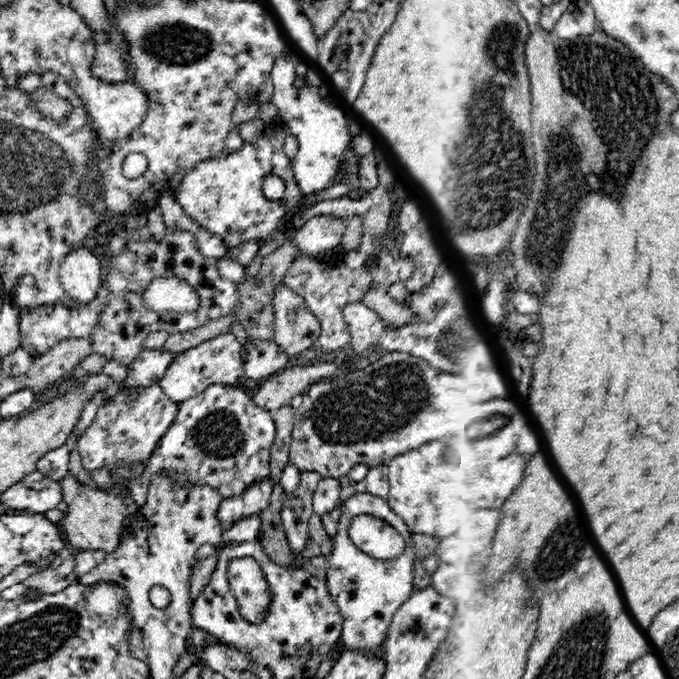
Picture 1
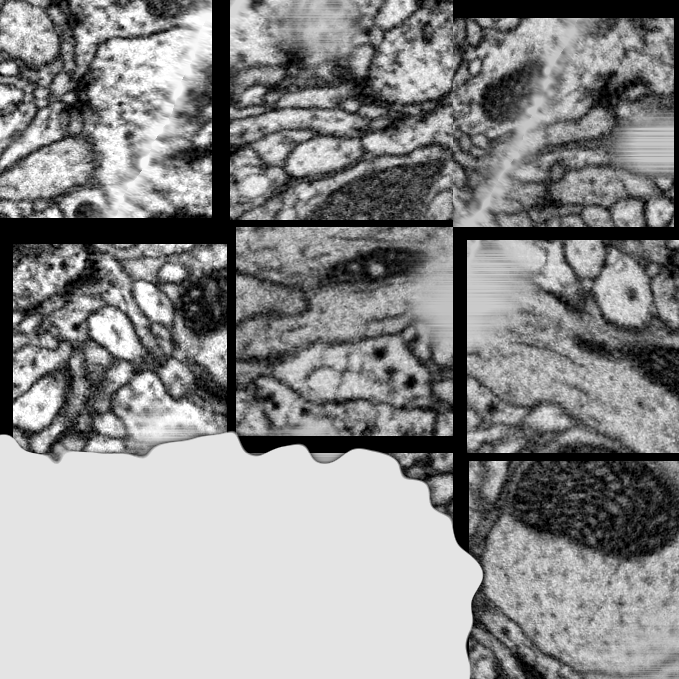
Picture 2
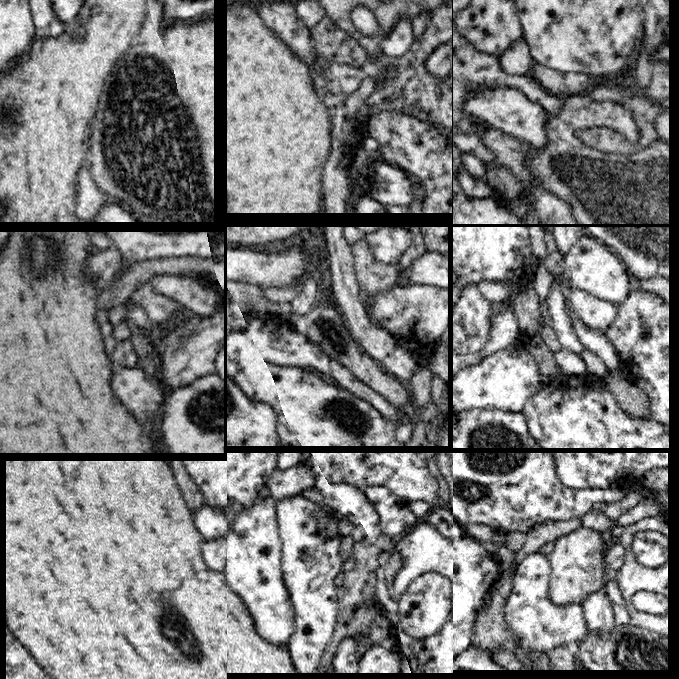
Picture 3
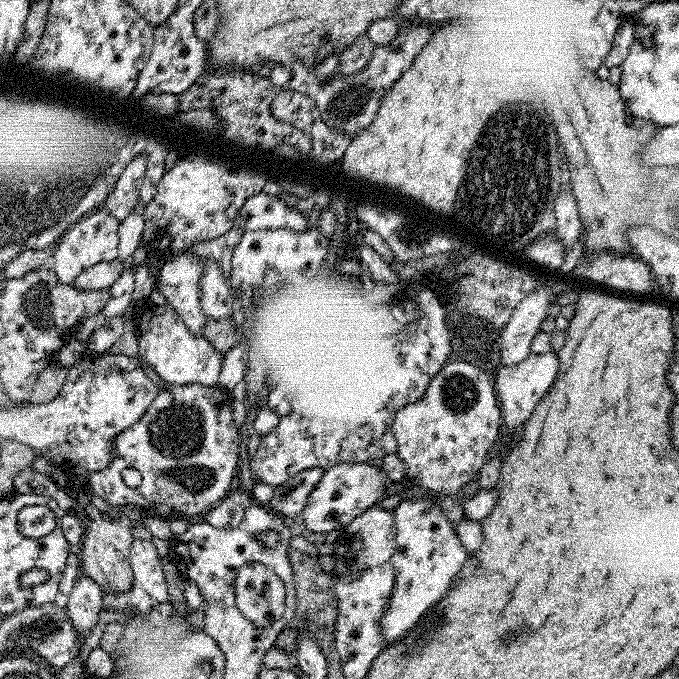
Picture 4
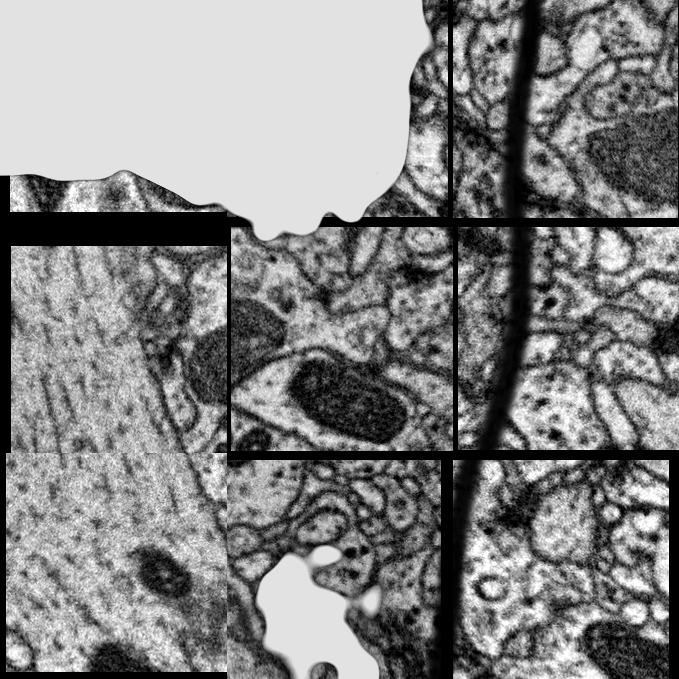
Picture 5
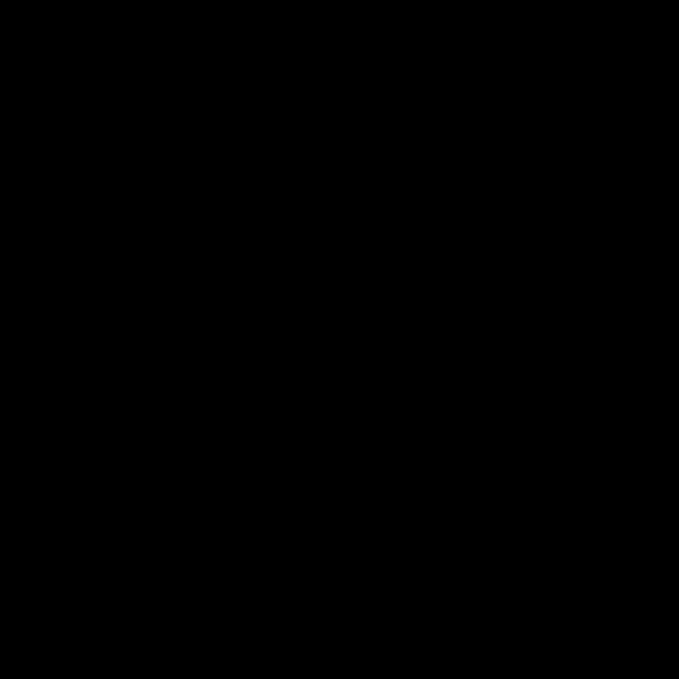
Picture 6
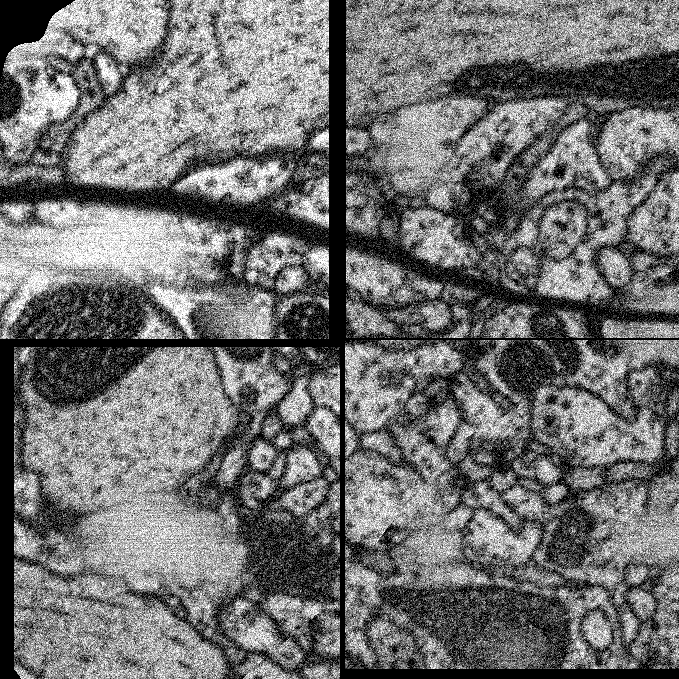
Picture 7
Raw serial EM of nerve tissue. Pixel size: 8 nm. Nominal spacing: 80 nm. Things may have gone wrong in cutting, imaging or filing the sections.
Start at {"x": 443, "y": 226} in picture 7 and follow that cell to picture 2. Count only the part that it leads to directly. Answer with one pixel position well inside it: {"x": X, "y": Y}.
{"x": 437, "y": 489}

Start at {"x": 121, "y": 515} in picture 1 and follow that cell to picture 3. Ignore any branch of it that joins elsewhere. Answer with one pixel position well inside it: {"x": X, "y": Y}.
{"x": 576, "y": 563}

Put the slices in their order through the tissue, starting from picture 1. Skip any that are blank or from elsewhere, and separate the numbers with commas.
1, 5, 2, 3, 4, 7

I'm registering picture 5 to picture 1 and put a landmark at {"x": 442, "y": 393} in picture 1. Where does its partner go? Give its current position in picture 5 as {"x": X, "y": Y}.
{"x": 268, "y": 384}

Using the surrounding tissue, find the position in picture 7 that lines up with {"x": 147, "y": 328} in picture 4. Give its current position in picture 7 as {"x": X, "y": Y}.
{"x": 506, "y": 439}

